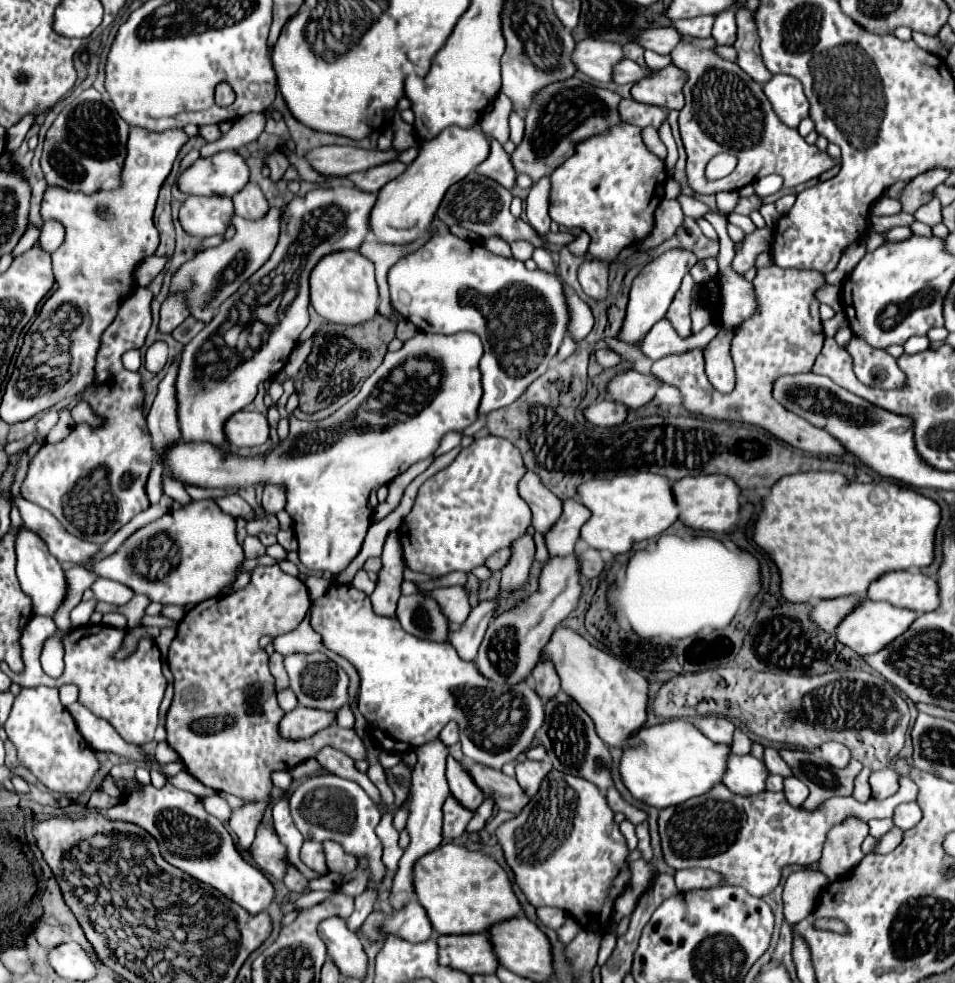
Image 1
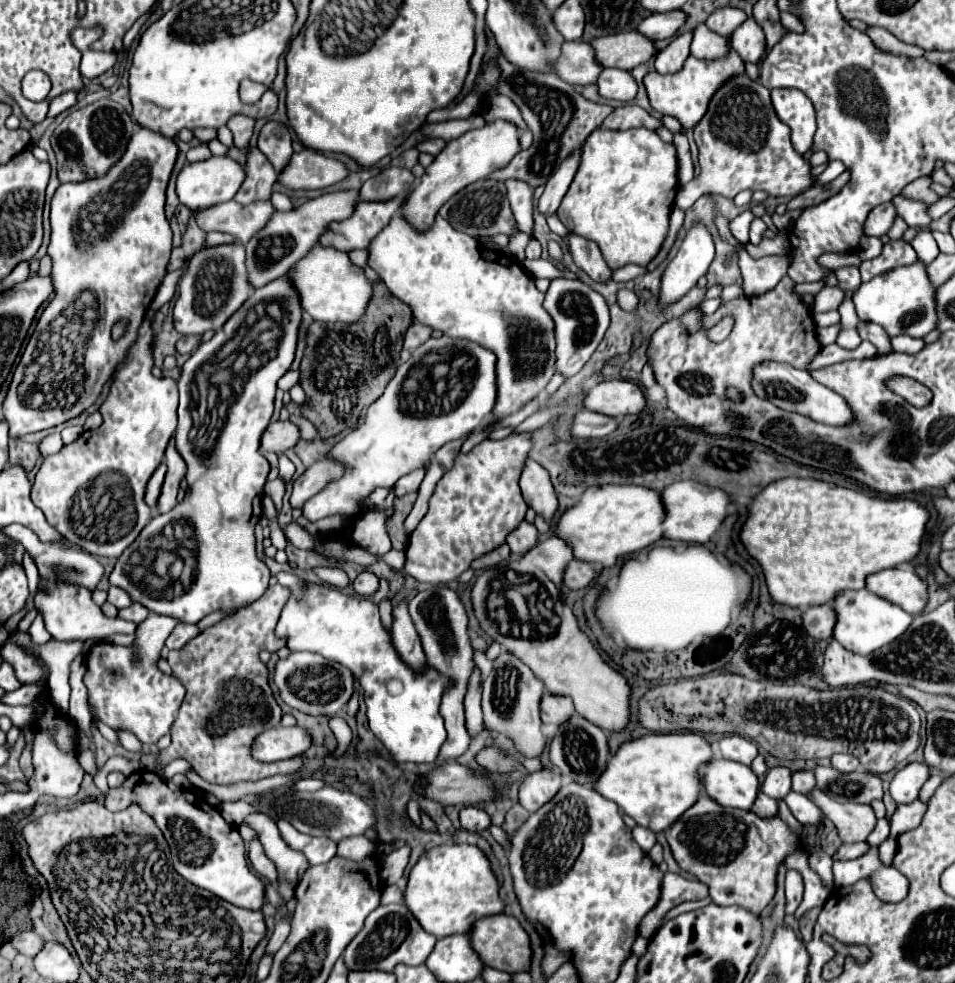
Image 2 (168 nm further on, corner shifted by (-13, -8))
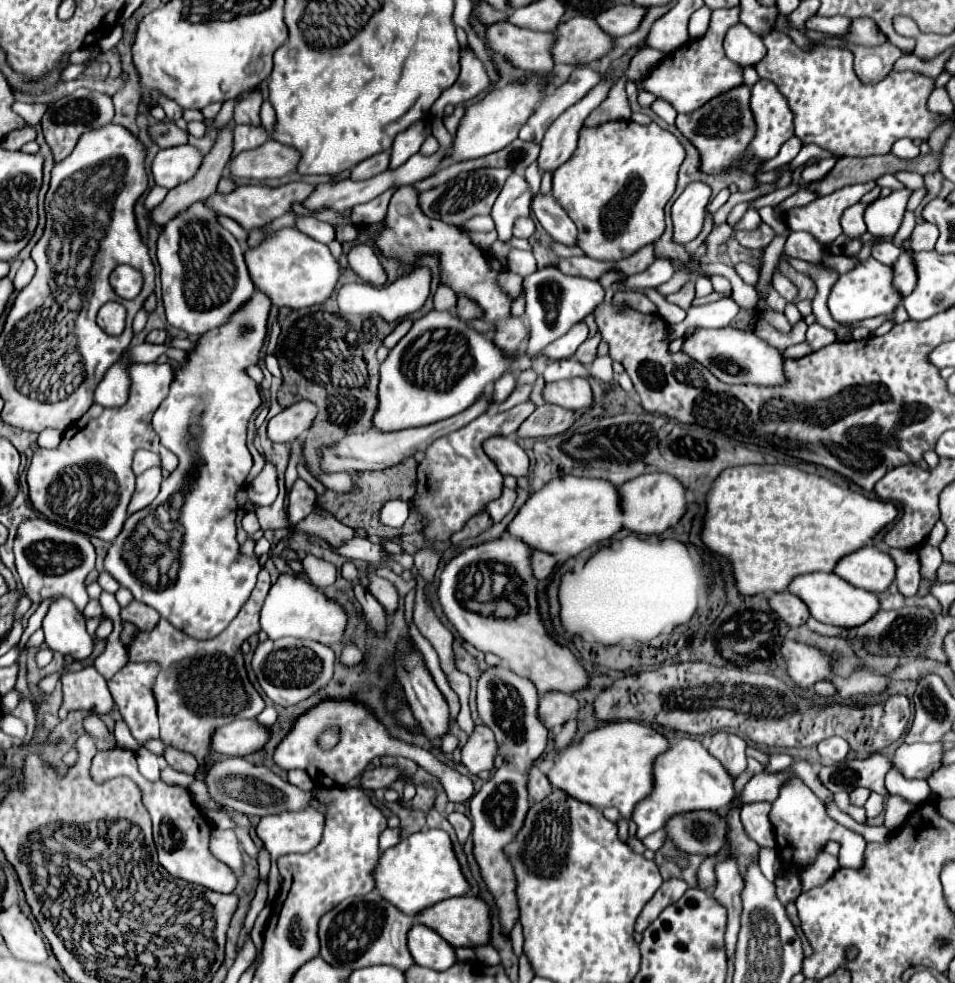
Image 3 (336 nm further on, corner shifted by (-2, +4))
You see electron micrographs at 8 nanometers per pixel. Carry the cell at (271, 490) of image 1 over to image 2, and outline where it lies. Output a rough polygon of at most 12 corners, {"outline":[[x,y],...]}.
{"outline":[[330,459],[308,467],[292,485],[290,507],[302,505],[342,467]]}

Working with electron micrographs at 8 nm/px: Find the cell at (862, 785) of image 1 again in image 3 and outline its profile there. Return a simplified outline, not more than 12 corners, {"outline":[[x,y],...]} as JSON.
{"outline":[[877,793],[865,803],[867,817],[877,817],[883,811],[883,797]]}

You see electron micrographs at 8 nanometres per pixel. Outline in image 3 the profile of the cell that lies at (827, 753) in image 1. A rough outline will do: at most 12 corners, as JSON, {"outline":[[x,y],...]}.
{"outline":[[829,737],[817,745],[823,763],[839,763],[847,757],[849,743]]}

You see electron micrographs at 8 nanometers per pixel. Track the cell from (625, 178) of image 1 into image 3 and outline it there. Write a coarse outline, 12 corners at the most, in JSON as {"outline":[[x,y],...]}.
{"outline":[[657,123],[583,127],[553,195],[619,261],[665,231],[685,159]]}

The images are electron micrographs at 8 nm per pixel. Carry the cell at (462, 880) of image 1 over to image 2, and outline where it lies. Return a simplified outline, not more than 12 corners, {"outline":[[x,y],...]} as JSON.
{"outline":[[434,847],[406,905],[438,939],[504,913],[482,849]]}

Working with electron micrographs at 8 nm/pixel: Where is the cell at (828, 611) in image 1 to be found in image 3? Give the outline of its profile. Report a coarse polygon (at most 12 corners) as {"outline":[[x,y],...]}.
{"outline":[[773,593],[767,605],[791,627],[809,619],[793,593]]}

